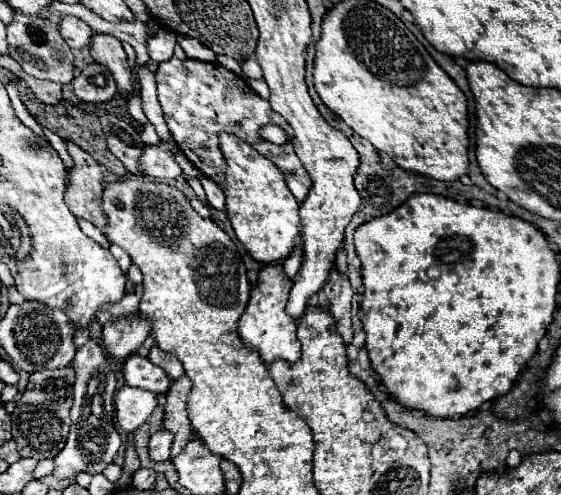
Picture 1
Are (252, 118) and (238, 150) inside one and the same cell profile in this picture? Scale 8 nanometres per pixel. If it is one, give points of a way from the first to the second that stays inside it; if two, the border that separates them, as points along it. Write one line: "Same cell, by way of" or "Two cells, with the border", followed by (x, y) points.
Two cells, with the border (225, 175), (226, 159), (219, 143), (219, 135), (221, 133), (225, 132), (236, 135), (239, 139), (253, 147), (255, 151), (266, 157)

